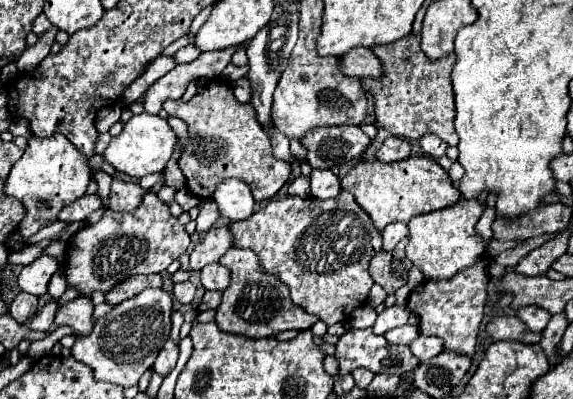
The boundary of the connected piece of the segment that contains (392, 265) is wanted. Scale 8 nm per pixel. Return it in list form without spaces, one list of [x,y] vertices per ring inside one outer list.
[[[408,238],[398,242],[398,246],[390,252],[376,252],[374,258],[370,260],[370,276],[376,284],[380,284],[388,294],[394,294],[400,286],[408,282],[408,270],[412,268],[412,262],[406,258],[404,248],[406,248]]]

